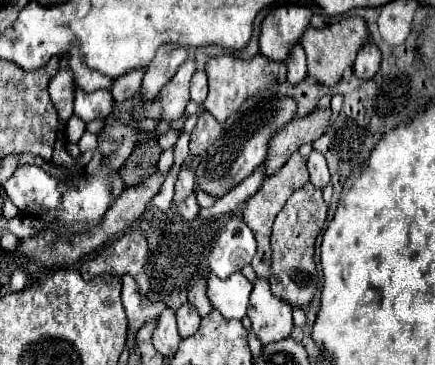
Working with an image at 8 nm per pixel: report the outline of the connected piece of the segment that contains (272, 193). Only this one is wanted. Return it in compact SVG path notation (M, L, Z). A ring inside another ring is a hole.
M296 150L290 160L278 170L274 172L272 176L268 176L260 190L246 202L244 206L244 222L252 228L252 232L256 234L256 240L258 240L258 252L254 254L254 260L252 260L252 268L256 270L258 278L268 278L270 276L270 260L272 260L272 246L270 246L270 236L272 236L272 224L276 220L276 214L282 210L284 202L290 198L290 194L298 188L302 188L304 184L308 182L308 170L306 170L306 162L302 158L302 154Z

